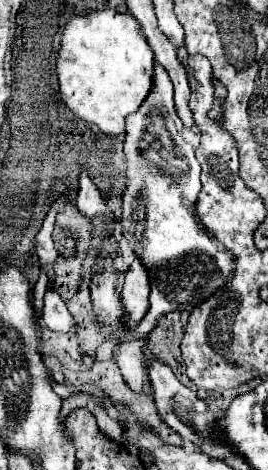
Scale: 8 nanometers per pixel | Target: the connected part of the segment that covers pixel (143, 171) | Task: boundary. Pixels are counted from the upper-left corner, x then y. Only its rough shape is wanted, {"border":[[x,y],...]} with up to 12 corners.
{"border":[[169,75],[127,117],[123,237],[149,313],[115,355],[133,391],[157,317],[231,279],[195,213],[201,165]]}

